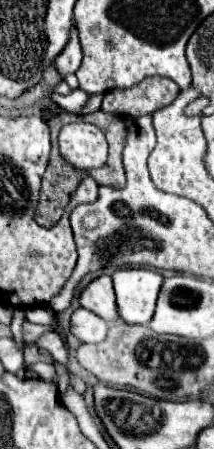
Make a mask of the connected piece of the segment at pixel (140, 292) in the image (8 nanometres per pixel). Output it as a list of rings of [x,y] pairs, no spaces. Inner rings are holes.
[[[116,268],[112,275],[118,314],[128,324],[148,324],[154,316],[156,298],[164,276],[148,268]]]

